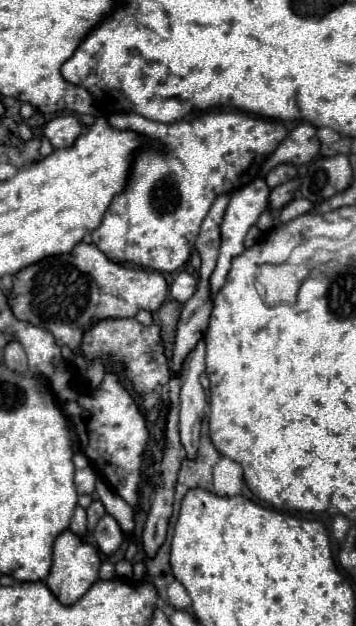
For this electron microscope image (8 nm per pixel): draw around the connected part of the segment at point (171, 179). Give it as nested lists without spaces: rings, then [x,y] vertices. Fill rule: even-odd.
[[[243,111],[233,113],[207,113],[195,121],[179,121],[179,123],[157,123],[133,113],[115,113],[109,115],[109,123],[117,129],[137,131],[151,141],[157,141],[161,147],[147,147],[135,155],[129,183],[123,193],[119,193],[111,207],[107,209],[103,223],[91,233],[93,243],[113,261],[113,263],[133,263],[143,269],[173,273],[185,265],[191,257],[195,239],[199,235],[199,227],[209,213],[213,201],[223,193],[235,193],[257,179],[261,165],[273,151],[279,147],[281,139],[285,139],[287,129],[277,119],[255,117]]]

